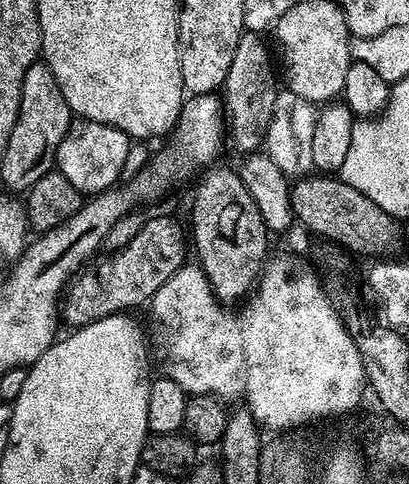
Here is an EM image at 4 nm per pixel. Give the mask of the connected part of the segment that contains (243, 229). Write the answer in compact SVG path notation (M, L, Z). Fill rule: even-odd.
M212 165L202 172L203 180L195 191L195 204L191 207L191 235L195 238L195 247L200 251L198 264L202 267L211 282L215 298L224 304L231 305L234 299L246 300L258 284L260 274L268 262L267 255L267 222L261 217L261 209L253 201L249 189L241 181L238 170L230 171L227 167Z

